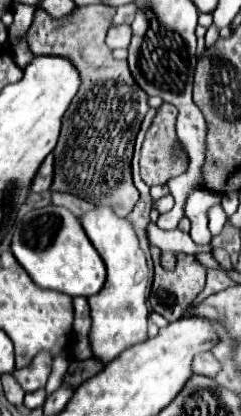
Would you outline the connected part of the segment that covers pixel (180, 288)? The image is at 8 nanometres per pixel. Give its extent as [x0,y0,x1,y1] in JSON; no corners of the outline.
[149,247,207,321]

